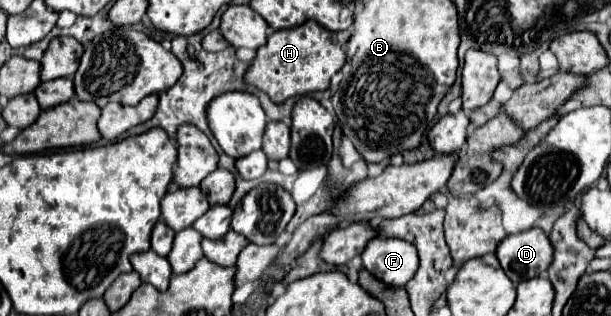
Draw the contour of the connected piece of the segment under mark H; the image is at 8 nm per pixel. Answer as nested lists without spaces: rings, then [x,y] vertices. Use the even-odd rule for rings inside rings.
[[[310,20],[298,28],[276,30],[268,36],[268,42],[258,48],[256,58],[246,70],[244,82],[266,92],[272,102],[282,104],[292,96],[304,96],[310,92],[330,88],[330,78],[346,64],[344,44],[350,38],[350,32],[330,32],[318,22]]]

